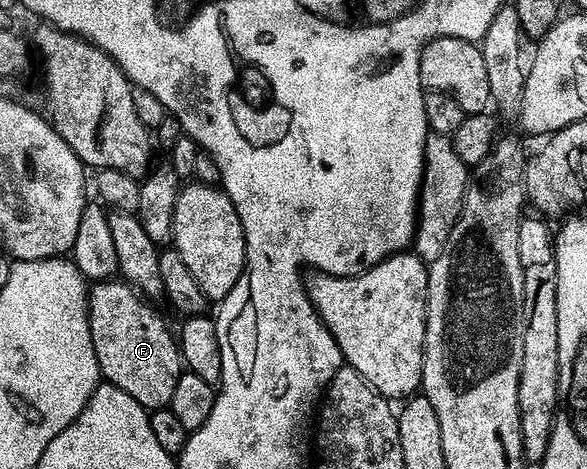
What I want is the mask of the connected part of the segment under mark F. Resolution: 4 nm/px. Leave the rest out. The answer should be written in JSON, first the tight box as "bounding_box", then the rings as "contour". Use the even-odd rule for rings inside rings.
{"bounding_box":[89,278,183,409],"contour":[[[110,278],[94,283],[89,288],[89,325],[91,326],[91,342],[95,346],[95,358],[99,362],[102,377],[108,383],[119,386],[135,402],[145,409],[167,408],[171,402],[171,394],[175,394],[175,382],[179,382],[183,365],[181,349],[177,347],[174,333],[169,333],[165,320],[152,308],[150,301],[142,296],[120,278]]]}

